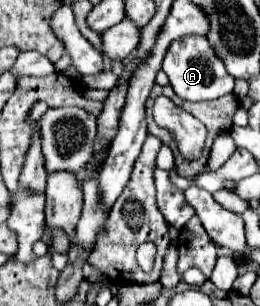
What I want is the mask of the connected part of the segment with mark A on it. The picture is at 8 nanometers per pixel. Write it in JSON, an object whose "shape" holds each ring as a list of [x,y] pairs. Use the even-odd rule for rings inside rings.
{"shape":[[[189,35],[187,39],[177,39],[169,45],[161,69],[167,73],[173,91],[187,101],[205,101],[233,93],[233,77],[225,71],[225,65],[217,59],[211,45],[201,35]]]}

